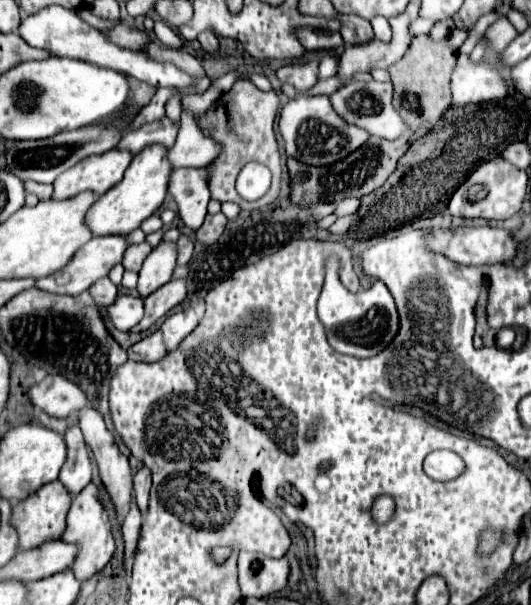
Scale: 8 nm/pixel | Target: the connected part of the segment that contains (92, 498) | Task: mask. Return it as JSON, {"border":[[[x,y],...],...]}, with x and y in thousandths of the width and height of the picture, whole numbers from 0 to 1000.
{"border":[[[173,798],[166,805],[158,805],[158,812],[151,812],[143,821],[136,821],[136,838],[128,845],[124,864],[128,864],[128,871],[121,874],[121,884],[113,891],[121,891],[121,898],[143,898],[151,904],[132,944],[143,950],[143,957],[162,960],[177,947],[185,947],[207,927],[207,921],[215,914],[215,888],[211,888],[203,848],[192,838],[185,808]]]}

